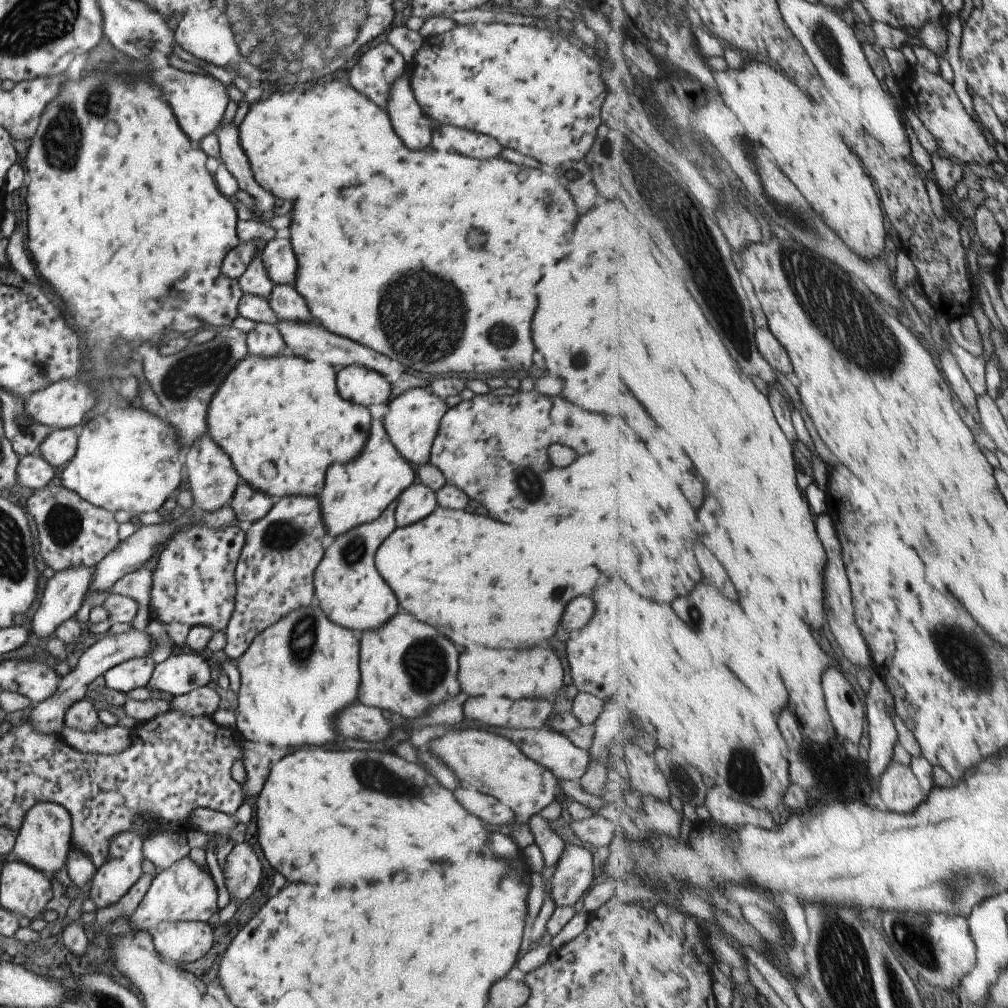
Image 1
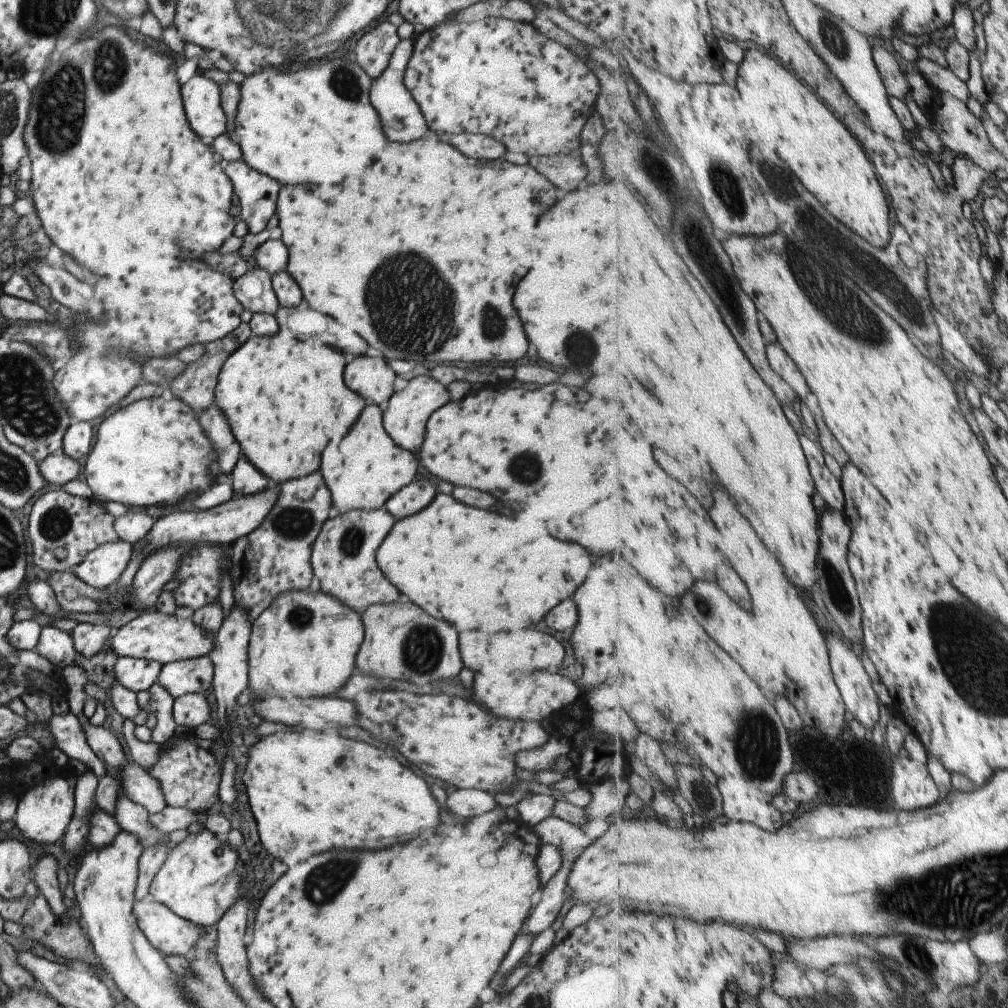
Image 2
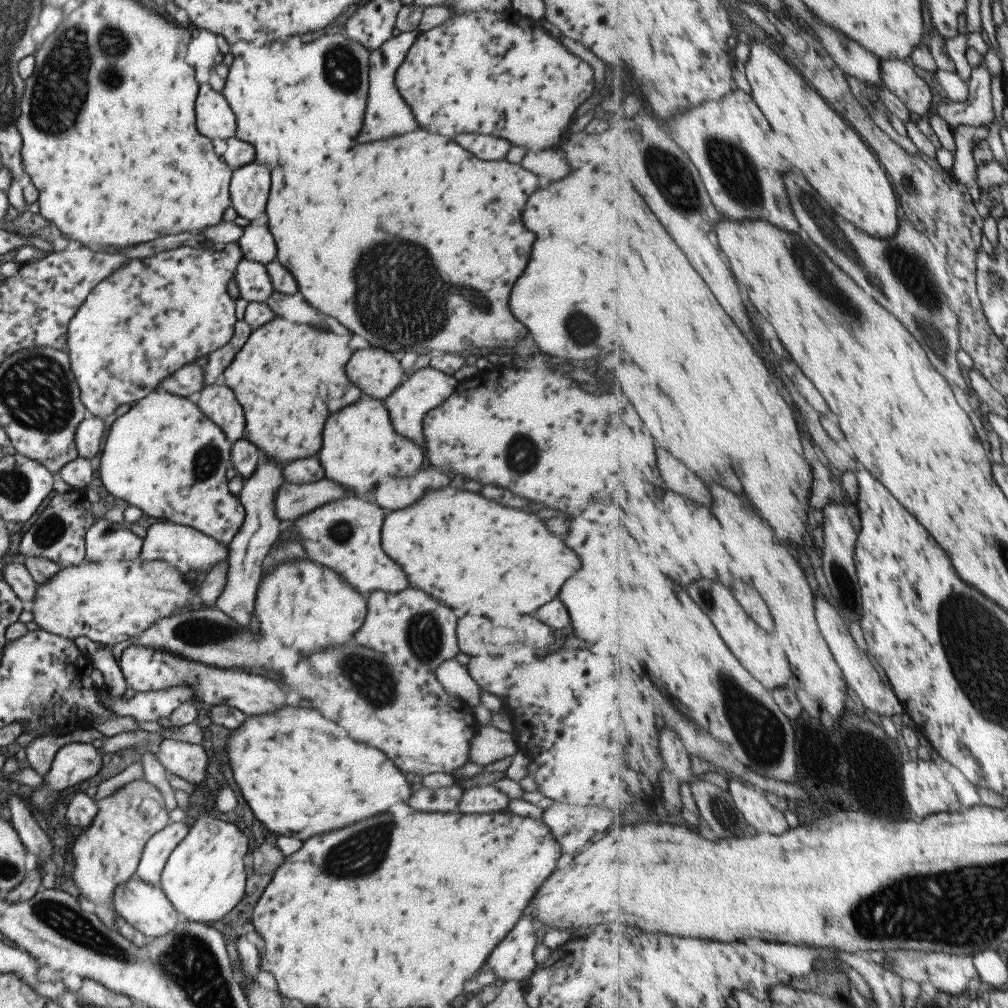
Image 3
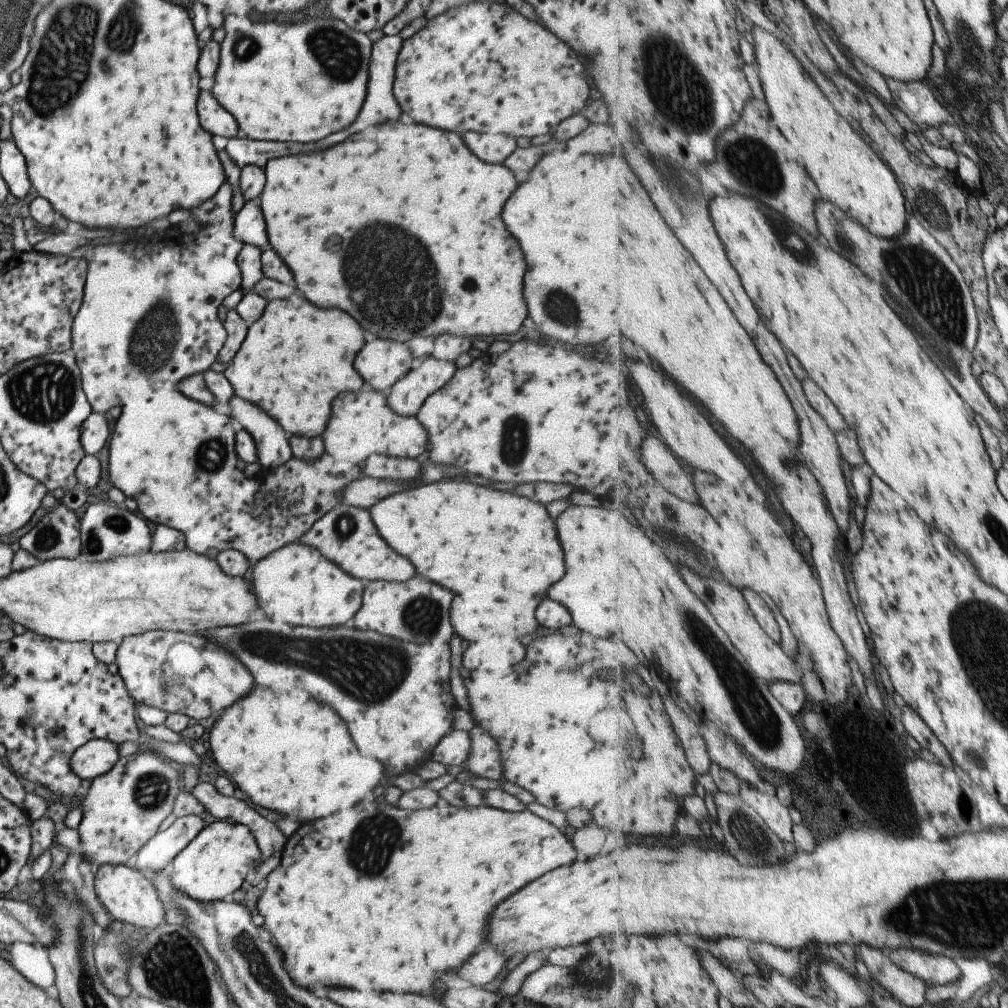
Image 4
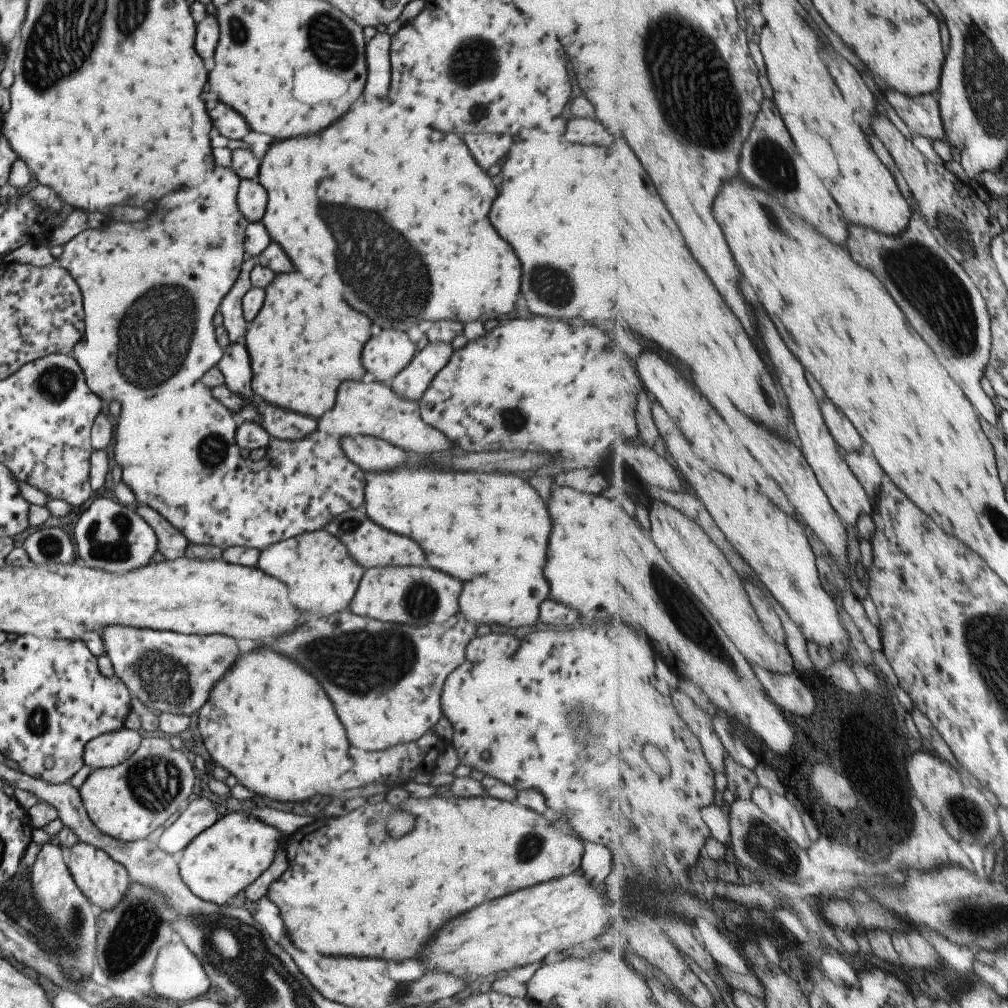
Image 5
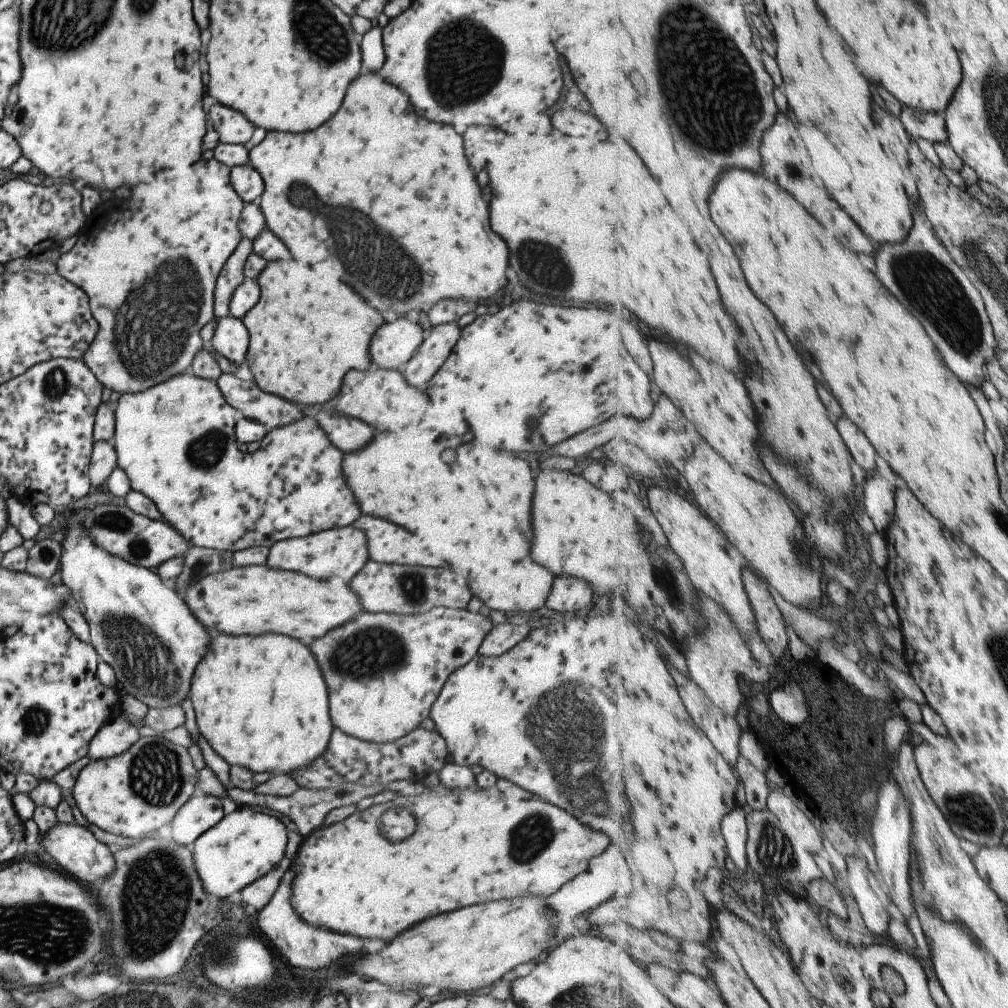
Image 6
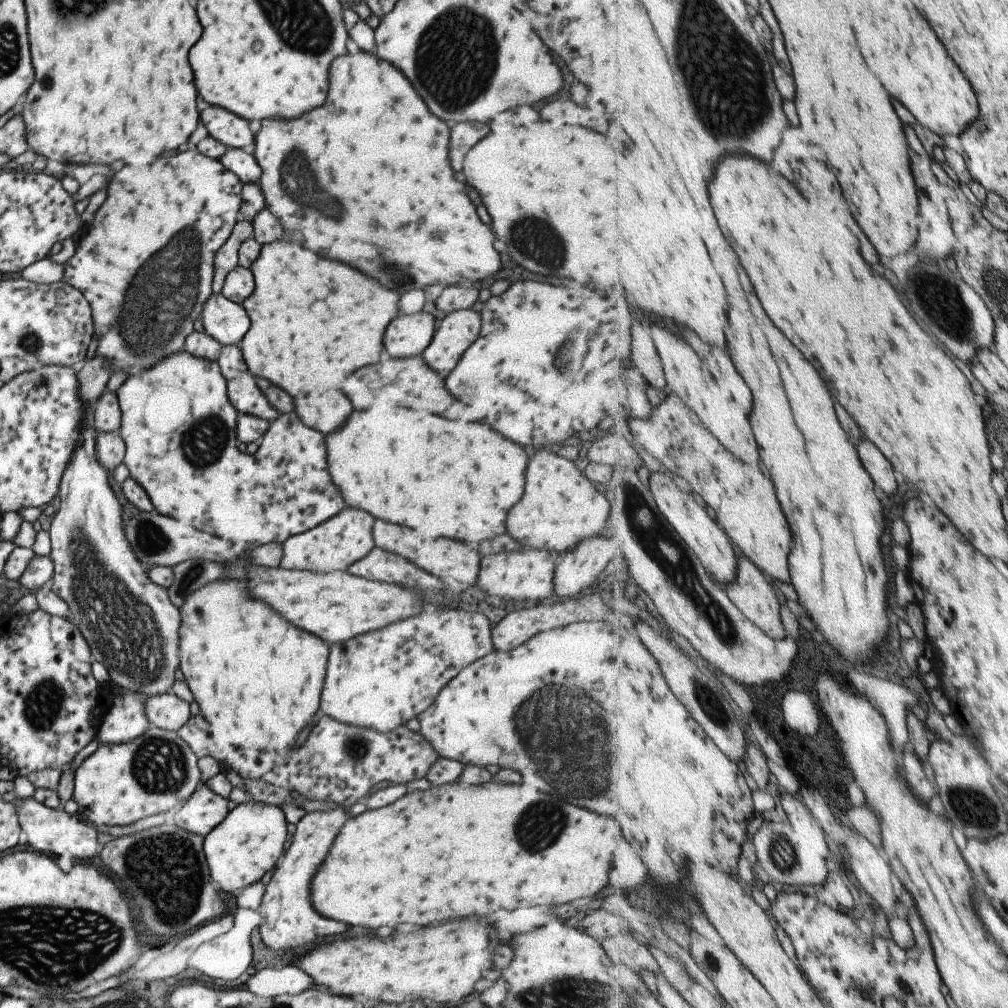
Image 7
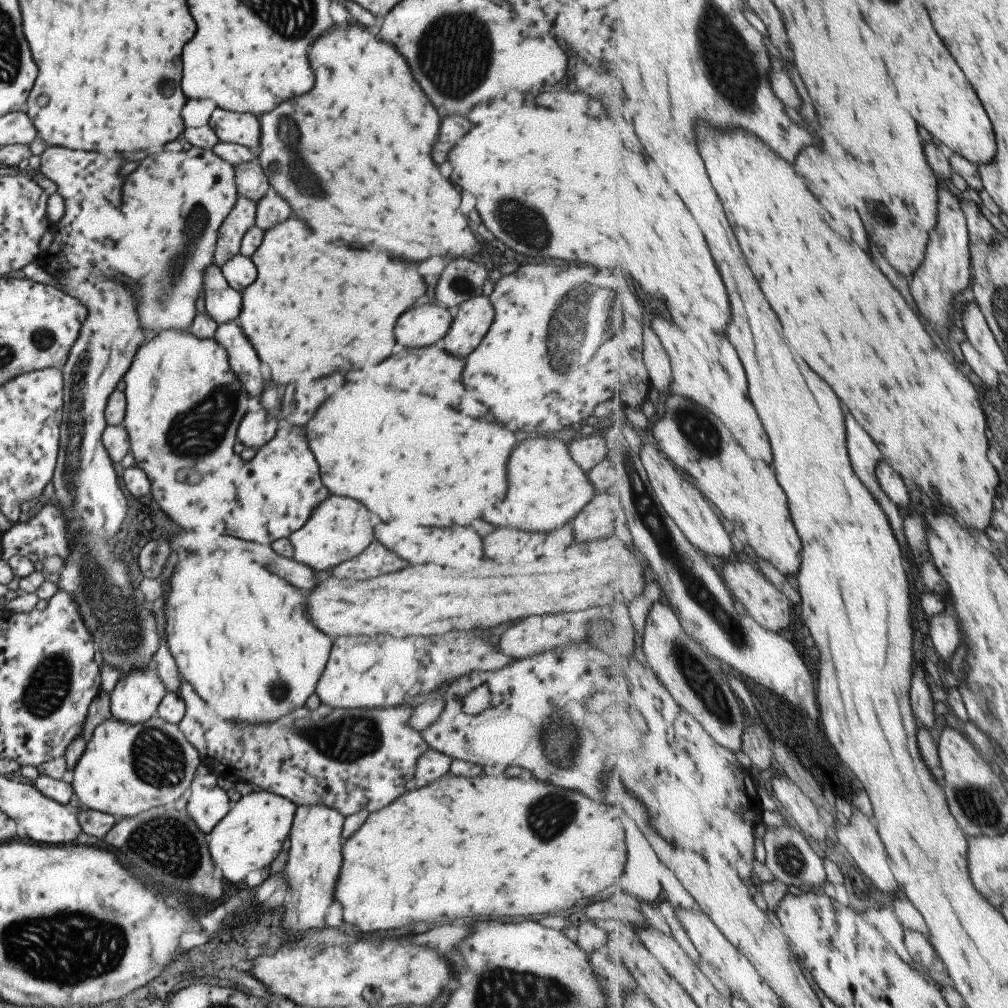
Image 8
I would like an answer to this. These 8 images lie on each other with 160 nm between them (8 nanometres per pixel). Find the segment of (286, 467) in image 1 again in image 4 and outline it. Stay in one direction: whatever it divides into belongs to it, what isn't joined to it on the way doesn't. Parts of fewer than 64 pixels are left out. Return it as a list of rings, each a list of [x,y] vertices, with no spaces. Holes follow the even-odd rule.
[[[291,293],[289,298],[266,303],[262,315],[248,325],[245,338],[234,354],[230,365],[222,371],[235,395],[251,400],[265,410],[287,434],[317,436],[323,432],[329,406],[339,392],[357,392],[363,384],[361,376],[353,370],[353,356],[363,346],[361,326],[339,308],[317,308],[305,298]]]

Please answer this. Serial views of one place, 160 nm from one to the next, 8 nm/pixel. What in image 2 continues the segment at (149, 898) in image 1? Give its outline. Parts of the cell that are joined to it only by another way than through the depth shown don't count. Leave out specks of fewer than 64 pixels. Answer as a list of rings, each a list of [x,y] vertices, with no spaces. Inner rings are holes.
[[[203,819],[203,823],[200,823],[202,827],[198,832],[195,833],[188,833],[185,838],[178,842],[177,845],[171,846],[166,859],[162,862],[162,865],[159,867],[159,870],[153,876],[152,881],[150,882],[148,888],[149,898],[153,899],[155,902],[164,904],[171,912],[174,912],[177,916],[184,918],[185,920],[191,921],[197,927],[204,928],[205,926],[214,927],[214,924],[222,918],[225,911],[236,902],[236,898],[238,897],[238,887],[240,886],[240,868],[238,867],[238,857],[235,851],[226,847],[226,844],[223,842],[225,839],[207,829],[204,823],[205,820]]]

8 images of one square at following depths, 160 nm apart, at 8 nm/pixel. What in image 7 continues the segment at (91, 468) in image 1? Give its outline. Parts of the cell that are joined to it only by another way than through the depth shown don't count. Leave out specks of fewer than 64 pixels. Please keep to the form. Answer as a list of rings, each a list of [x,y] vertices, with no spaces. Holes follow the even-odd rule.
[[[187,351],[171,353],[166,357],[161,357],[152,367],[137,373],[129,375],[116,390],[116,399],[120,410],[119,436],[124,440],[124,457],[122,463],[127,467],[130,475],[141,488],[145,491],[147,498],[153,505],[154,511],[163,516],[171,518],[199,528],[207,534],[215,534],[219,538],[233,542],[237,548],[247,548],[247,542],[257,542],[257,544],[279,543],[287,540],[290,536],[309,530],[324,520],[330,519],[343,508],[343,500],[337,488],[330,479],[326,467],[326,450],[324,447],[324,436],[312,428],[307,428],[299,417],[293,412],[281,413],[269,428],[264,432],[260,445],[255,453],[247,455],[236,449],[237,438],[235,433],[236,418],[239,413],[229,402],[226,393],[226,380],[220,373],[216,361],[210,361],[201,357],[194,357]]]

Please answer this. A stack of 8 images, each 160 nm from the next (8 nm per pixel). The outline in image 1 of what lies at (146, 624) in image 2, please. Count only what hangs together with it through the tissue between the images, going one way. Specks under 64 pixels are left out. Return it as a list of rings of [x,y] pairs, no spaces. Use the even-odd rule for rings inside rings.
[[[130,627],[129,630],[120,634],[103,634],[100,637],[96,637],[94,642],[87,647],[87,650],[84,650],[83,654],[78,658],[77,666],[69,670],[65,676],[59,678],[56,689],[51,693],[51,696],[31,706],[32,709],[26,720],[34,731],[42,735],[54,733],[60,736],[60,732],[65,728],[63,724],[65,711],[74,702],[85,698],[83,694],[85,694],[87,685],[94,678],[101,677],[106,670],[129,659],[147,657],[153,647],[154,638],[145,631],[141,632],[133,627]]]

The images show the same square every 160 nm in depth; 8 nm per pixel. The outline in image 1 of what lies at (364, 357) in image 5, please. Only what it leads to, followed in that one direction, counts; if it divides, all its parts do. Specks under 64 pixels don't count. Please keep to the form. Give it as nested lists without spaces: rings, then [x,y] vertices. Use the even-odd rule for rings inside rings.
[[[347,365],[337,368],[337,390],[339,396],[353,404],[371,406],[384,403],[391,389],[389,380],[363,365]]]

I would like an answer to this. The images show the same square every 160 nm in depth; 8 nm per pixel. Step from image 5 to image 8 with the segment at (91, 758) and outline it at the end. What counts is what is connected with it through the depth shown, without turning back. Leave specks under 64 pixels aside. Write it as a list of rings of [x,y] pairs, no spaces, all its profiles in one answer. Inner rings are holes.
[[[152,665],[123,673],[109,694],[110,714],[129,724],[144,723],[156,714],[165,687]]]

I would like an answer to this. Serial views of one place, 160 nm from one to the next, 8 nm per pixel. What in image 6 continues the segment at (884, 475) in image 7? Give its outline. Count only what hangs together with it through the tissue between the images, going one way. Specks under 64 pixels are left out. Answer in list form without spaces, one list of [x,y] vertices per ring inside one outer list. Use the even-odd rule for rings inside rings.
[[[847,418],[839,420],[837,428],[839,428],[843,440],[849,444],[849,450],[855,456],[857,464],[861,464],[867,472],[875,472],[877,470],[877,450],[873,448],[869,438]]]

